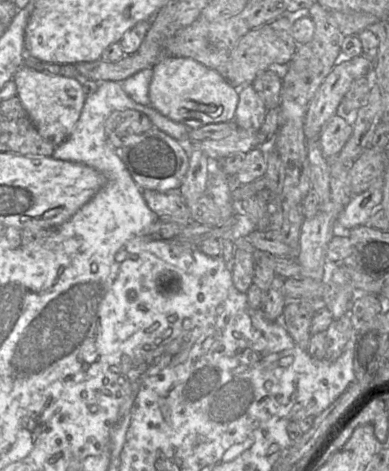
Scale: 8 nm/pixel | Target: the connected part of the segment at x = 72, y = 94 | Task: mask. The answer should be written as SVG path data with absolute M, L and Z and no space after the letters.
M29 65L18 68L12 80L17 87L17 96L38 133L54 146L65 141L78 121L86 99L81 83L75 78L44 73Z

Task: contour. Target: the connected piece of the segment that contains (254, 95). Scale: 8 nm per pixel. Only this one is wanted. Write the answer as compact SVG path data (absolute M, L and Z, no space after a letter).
M251 83L238 88L238 95L234 121L244 130L258 131L267 114L263 100Z

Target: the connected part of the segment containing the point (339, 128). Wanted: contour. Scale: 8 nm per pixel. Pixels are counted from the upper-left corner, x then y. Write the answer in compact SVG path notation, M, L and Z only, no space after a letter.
M335 113L324 125L317 140L322 153L331 158L339 153L352 134L352 125L342 115Z

